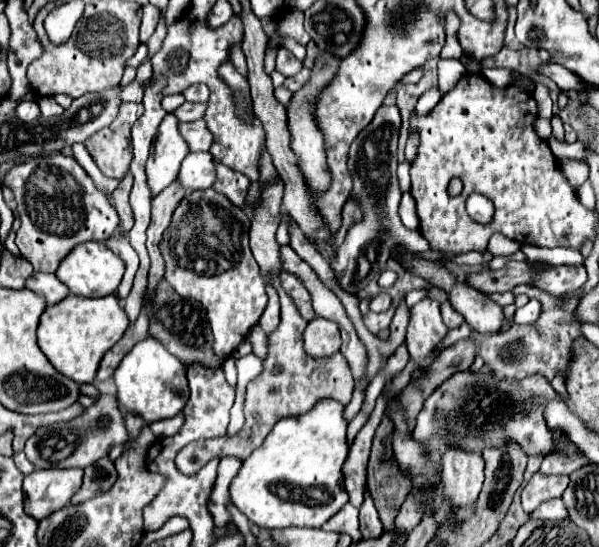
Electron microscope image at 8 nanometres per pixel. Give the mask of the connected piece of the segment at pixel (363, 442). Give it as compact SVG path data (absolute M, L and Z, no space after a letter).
M378 397L376 407L370 415L370 421L360 429L360 433L354 439L354 445L350 447L350 455L342 467L342 475L344 475L344 491L350 497L350 503L354 507L362 505L362 497L364 497L364 483L366 483L366 461L370 455L370 443L374 437L374 431L384 415L384 407L386 407L386 397Z

